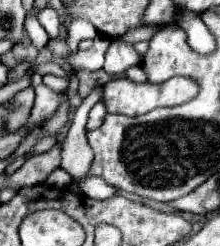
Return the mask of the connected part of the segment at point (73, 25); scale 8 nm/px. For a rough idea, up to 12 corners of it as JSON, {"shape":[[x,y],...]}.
{"shape":[[74,20],[68,26],[66,44],[70,52],[78,42],[98,32],[88,20]]}

